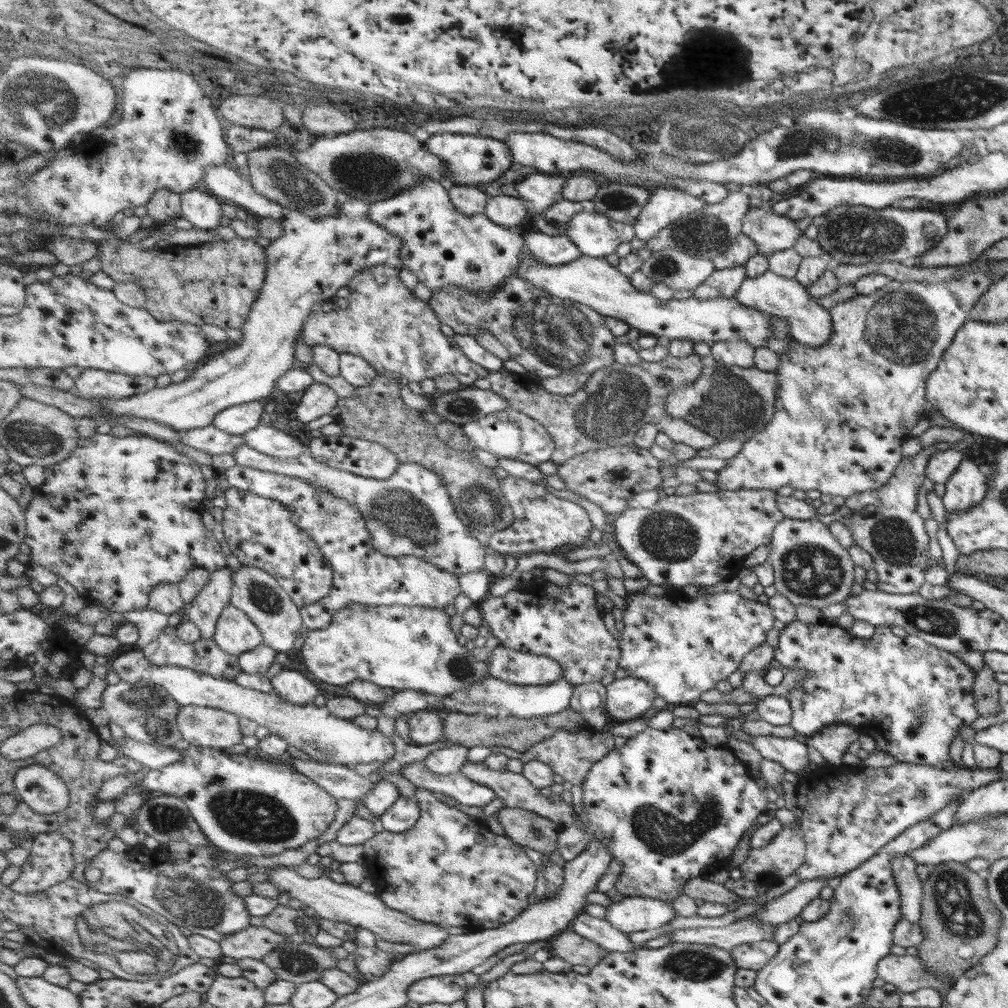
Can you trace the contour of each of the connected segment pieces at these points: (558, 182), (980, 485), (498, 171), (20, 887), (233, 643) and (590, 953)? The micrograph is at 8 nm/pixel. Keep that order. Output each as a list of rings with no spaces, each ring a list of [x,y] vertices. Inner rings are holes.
[[[544,172],[532,173],[516,186],[520,197],[530,202],[530,214],[542,215],[557,202],[564,200],[568,178]]]
[[[971,458],[962,459],[960,466],[944,484],[946,492],[942,504],[948,515],[972,511],[986,496],[986,476]]]
[[[438,133],[426,141],[426,148],[432,150],[436,156],[440,156],[448,164],[452,177],[460,186],[492,184],[502,174],[508,172],[512,168],[512,164],[516,162],[514,154],[506,142],[486,137],[484,134]]]
[[[60,832],[39,834],[34,838],[28,864],[10,888],[20,894],[36,894],[67,882],[73,877],[77,863],[73,858],[74,846]]]
[[[234,604],[228,605],[222,613],[215,638],[224,652],[239,657],[266,642],[260,626]]]
[[[571,928],[562,931],[550,941],[549,945],[553,955],[564,958],[572,964],[588,966],[590,969],[595,969],[610,953],[598,942],[584,938],[582,934]]]

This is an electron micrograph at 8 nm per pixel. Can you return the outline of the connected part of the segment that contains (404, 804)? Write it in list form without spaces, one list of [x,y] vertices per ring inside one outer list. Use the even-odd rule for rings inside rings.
[[[402,796],[380,818],[386,831],[405,833],[420,822],[420,817],[422,817],[422,808],[417,797]]]

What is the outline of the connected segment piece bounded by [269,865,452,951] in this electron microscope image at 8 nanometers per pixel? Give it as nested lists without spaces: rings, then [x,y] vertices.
[[[279,865],[271,869],[269,879],[276,884],[280,892],[286,892],[302,901],[306,906],[312,907],[320,917],[332,921],[347,922],[372,930],[376,933],[378,940],[408,941],[408,943],[420,945],[420,950],[423,951],[442,947],[452,936],[442,925],[418,920],[411,914],[393,909],[383,901],[379,893],[364,892],[362,888],[347,882],[334,882],[327,873],[322,877],[310,879],[301,876],[292,867]]]

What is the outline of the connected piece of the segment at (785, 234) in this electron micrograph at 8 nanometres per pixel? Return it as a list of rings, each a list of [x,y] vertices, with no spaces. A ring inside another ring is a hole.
[[[762,206],[750,207],[744,217],[741,233],[754,240],[761,255],[769,256],[780,250],[793,249],[794,242],[803,233],[797,227],[795,220],[776,214],[773,210],[762,209]]]

